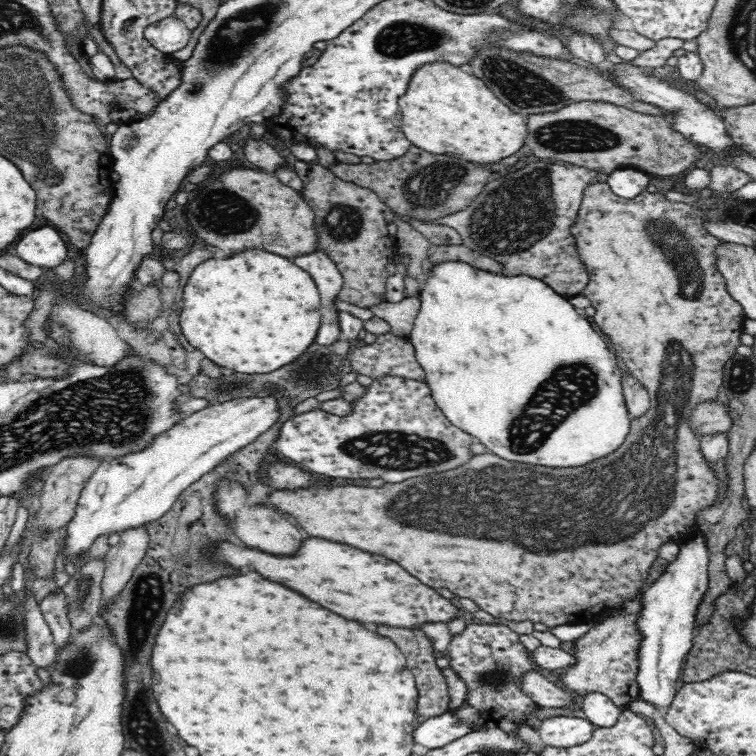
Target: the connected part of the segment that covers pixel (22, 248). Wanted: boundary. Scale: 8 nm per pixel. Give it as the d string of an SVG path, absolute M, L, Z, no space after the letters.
M38 224L36 228L24 232L20 242L16 244L16 256L40 268L52 270L60 266L68 258L66 254L68 254L68 246L62 238L62 232L44 224Z

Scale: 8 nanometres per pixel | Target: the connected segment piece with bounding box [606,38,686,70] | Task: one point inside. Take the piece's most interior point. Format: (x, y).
(657, 56)

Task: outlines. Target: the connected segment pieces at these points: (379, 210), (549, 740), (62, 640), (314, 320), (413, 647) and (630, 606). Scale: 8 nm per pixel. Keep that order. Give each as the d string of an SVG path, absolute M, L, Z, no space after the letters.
M298 160L294 162L294 172L304 182L300 192L304 202L316 212L314 226L320 250L332 258L344 278L344 286L338 298L360 308L386 302L386 284L390 280L386 264L390 264L392 256L396 254L396 238L388 234L388 224L392 222L394 212L380 200L374 190L356 186L354 182L344 182L318 162Z
M572 716L546 718L540 726L540 738L544 746L552 748L572 748L588 742L592 738L594 724L590 720Z
M58 590L56 594L48 594L42 602L40 602L40 610L42 616L54 636L54 644L58 650L64 650L70 644L72 638L72 622L68 616L68 600L64 596L64 590Z
M248 250L244 254L228 254L226 260L218 260L218 258L210 258L202 264L198 264L192 272L192 276L188 278L188 284L184 288L184 308L180 312L180 326L182 326L182 334L188 338L188 342L198 348L208 360L212 360L214 364L218 364L220 368L230 368L234 372L240 374L270 374L282 366L288 366L292 362L296 362L308 348L310 344L314 344L314 338L318 334L320 322L324 322L324 314L318 312L320 310L320 294L316 290L314 280L310 278L308 272L304 272L302 268L298 268L296 264L292 264L290 260L286 260L284 256L278 254L268 254L264 250Z
M378 626L378 634L384 634L388 638L394 640L394 644L400 648L400 652L404 654L406 662L408 662L408 670L412 670L414 678L416 678L416 686L420 692L418 698L418 708L416 708L416 718L418 722L426 722L428 718L440 716L444 712L448 712L448 704L450 704L450 690L446 684L446 678L442 676L444 670L440 670L436 666L436 660L440 658L438 652L432 650L432 640L422 632L422 630L402 630L402 628L388 628L388 626Z
M638 590L630 602L618 606L620 610L618 618L602 618L596 624L596 628L592 628L588 634L580 636L572 644L568 644L568 650L574 654L576 664L568 666L566 670L560 670L556 674L556 682L560 682L560 686L564 686L568 692L576 694L578 702L588 694L604 694L612 698L612 702L620 708L626 708L634 700L640 700L640 688L636 676L638 676L638 650L642 638L636 628L636 620L640 618L644 594L646 592Z

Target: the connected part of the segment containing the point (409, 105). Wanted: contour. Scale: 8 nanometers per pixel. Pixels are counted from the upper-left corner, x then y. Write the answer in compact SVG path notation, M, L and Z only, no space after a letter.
M434 62L424 64L412 74L410 86L400 102L402 132L408 142L428 154L452 156L468 160L478 166L492 166L514 152L518 152L528 136L528 120L506 108L480 78L470 74L466 68Z

